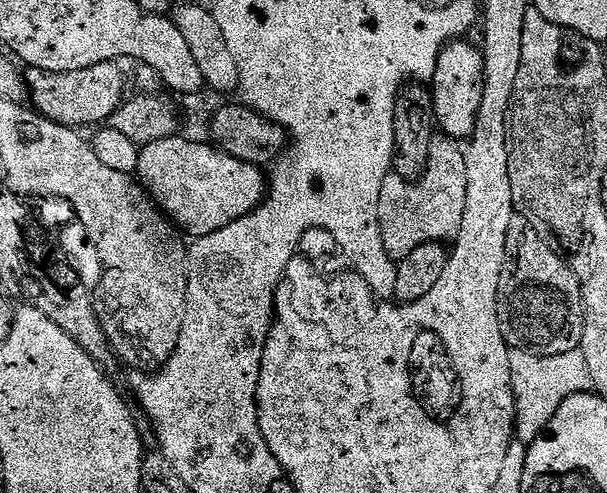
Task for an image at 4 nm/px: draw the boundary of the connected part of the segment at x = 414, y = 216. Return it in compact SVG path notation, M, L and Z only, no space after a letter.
M436 135L433 150L429 150L429 166L420 180L412 182L394 174L385 178L379 199L379 225L387 253L402 258L419 246L454 241L465 218L467 199L469 174L464 149L450 136Z

